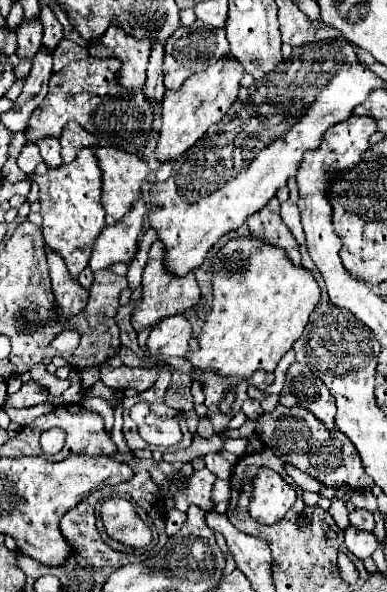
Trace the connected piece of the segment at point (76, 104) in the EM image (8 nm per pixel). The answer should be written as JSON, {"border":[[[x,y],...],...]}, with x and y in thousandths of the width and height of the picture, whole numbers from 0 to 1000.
{"border":[[[225,96],[189,103],[127,133],[127,157],[85,188],[70,211],[70,238],[152,231],[173,204],[199,204],[256,235],[256,248],[297,248],[328,258],[359,258],[401,225],[401,191],[375,157],[307,147],[307,100]]]}

